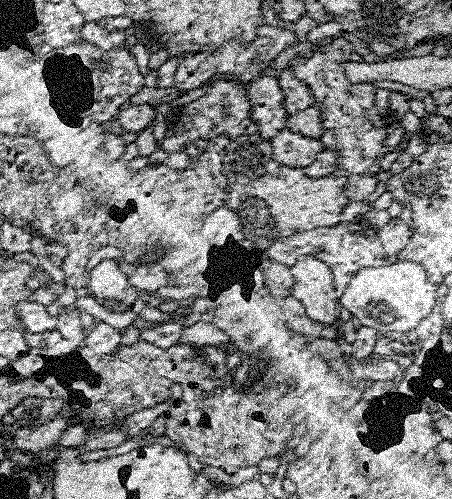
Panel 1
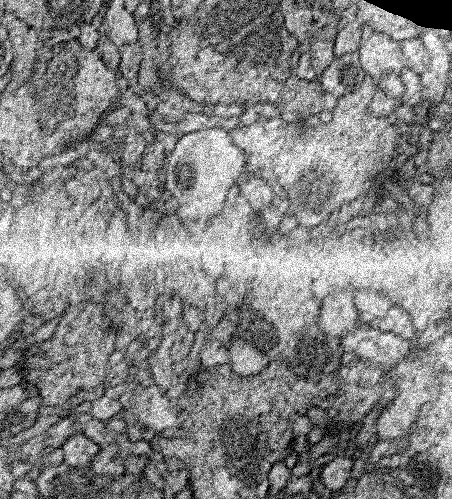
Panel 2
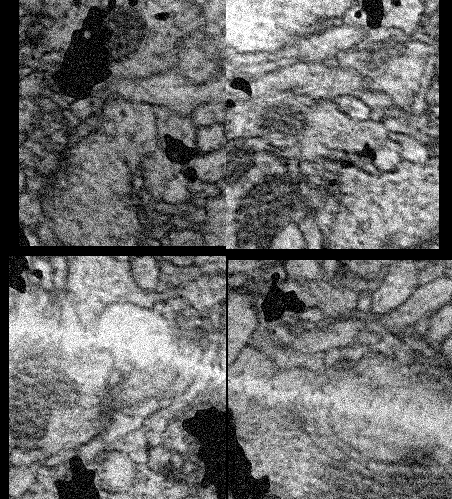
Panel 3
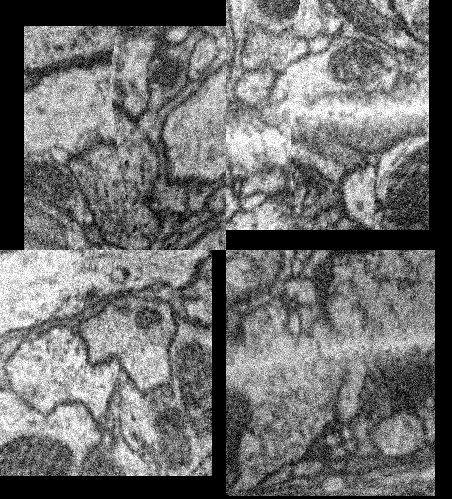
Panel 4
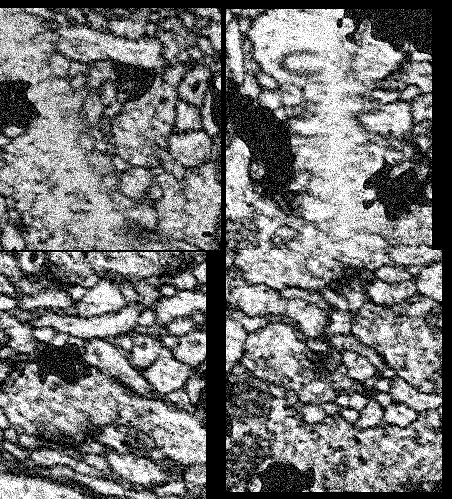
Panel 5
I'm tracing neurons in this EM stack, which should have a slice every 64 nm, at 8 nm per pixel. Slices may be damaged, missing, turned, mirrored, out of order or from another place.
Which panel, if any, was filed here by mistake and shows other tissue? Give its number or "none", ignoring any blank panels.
4

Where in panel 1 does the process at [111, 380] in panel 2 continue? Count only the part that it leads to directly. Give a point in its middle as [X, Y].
[164, 336]

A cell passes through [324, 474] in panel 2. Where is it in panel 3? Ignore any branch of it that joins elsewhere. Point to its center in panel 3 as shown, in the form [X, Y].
[356, 108]

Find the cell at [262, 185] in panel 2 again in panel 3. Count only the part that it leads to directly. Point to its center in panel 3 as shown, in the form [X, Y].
[144, 265]

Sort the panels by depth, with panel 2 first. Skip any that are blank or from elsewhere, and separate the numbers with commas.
2, 1, 5, 3

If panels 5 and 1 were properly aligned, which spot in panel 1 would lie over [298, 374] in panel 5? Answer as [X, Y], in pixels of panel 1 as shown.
[196, 129]

